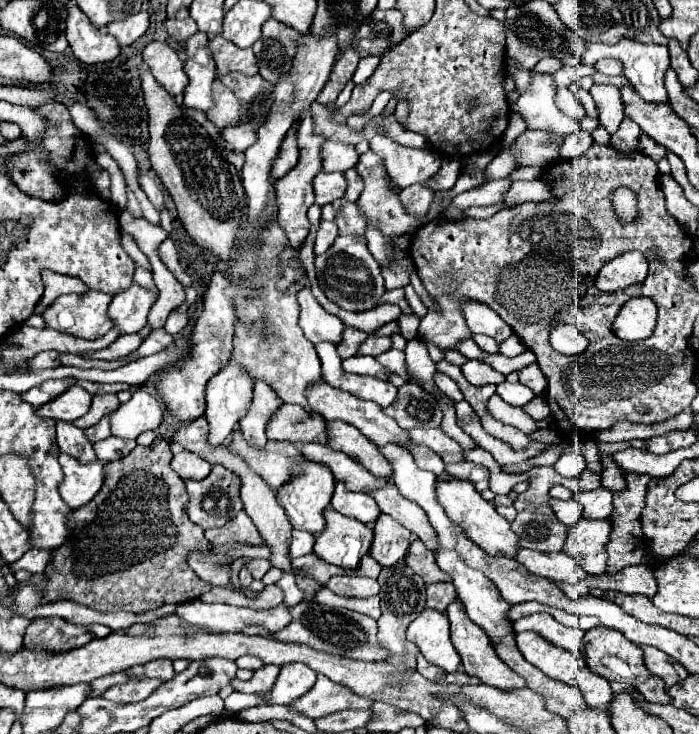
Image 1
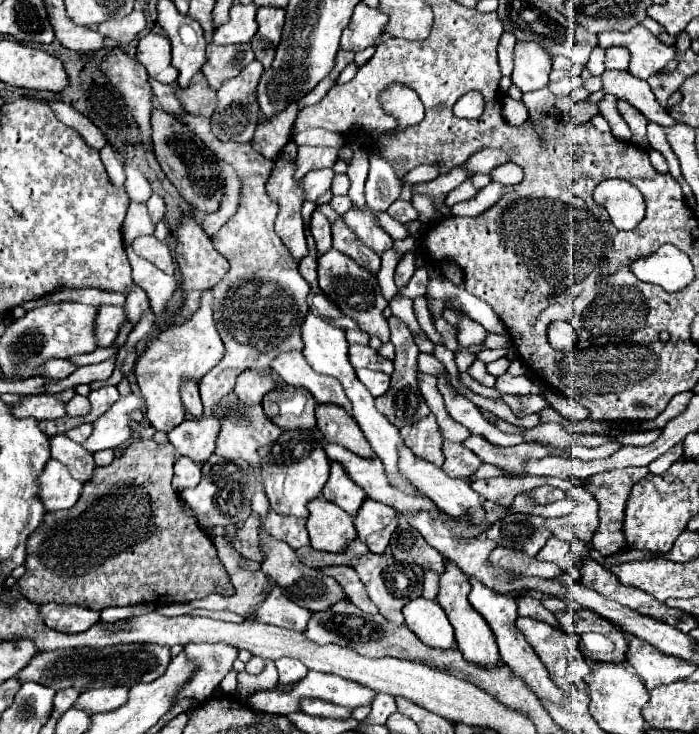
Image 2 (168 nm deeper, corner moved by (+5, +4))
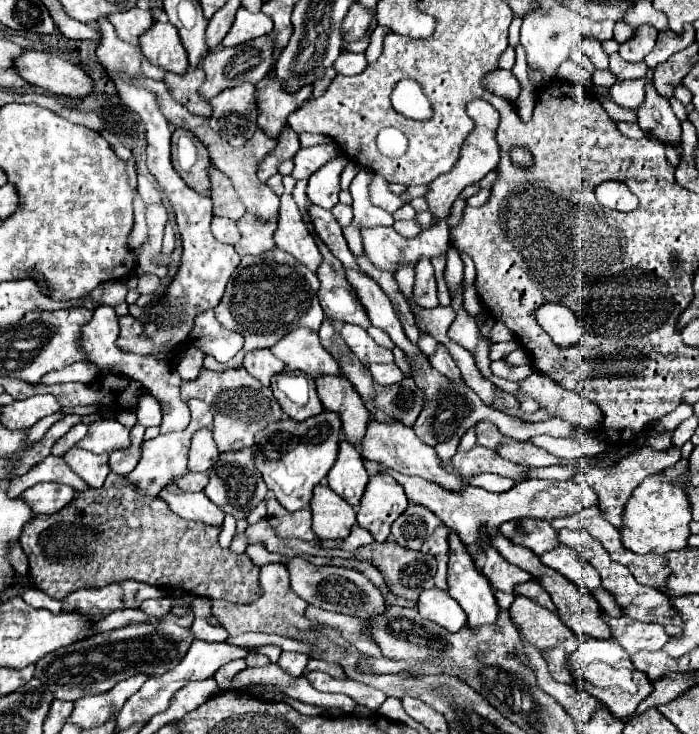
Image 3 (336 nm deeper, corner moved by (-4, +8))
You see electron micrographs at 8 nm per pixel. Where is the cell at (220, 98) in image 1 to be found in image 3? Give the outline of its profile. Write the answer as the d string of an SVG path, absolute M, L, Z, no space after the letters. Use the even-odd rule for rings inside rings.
M190 68L186 74L172 74L166 72L164 76L164 84L170 90L170 94L174 94L174 98L178 98L178 102L182 102L182 106L186 106L192 114L198 116L210 116L212 114L212 106L210 102L206 102L200 94L198 88L204 82L204 70L202 68Z

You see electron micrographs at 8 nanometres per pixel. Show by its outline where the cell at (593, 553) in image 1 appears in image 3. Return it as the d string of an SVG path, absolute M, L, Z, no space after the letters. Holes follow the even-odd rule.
M558 546L558 548L554 548L554 550L546 552L546 554L542 554L540 560L542 560L544 566L548 566L548 568L552 568L552 570L558 570L558 572L560 572L566 580L570 580L570 582L572 582L572 576L574 576L574 574L582 572L582 564L580 564L580 560L578 560L576 550L570 550L570 548L566 548L566 546Z

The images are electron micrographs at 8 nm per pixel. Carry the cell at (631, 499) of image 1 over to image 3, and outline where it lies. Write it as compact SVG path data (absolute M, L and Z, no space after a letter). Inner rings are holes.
M644 446L640 450L636 450L634 454L622 458L616 466L612 468L586 468L584 470L584 482L598 494L598 506L600 506L600 512L604 512L604 518L616 526L618 530L622 528L622 512L624 512L624 504L626 500L630 498L632 490L650 474L656 474L658 468L668 468L668 466L674 466L676 462L680 460L680 448L668 448L668 450L662 450L662 452L656 452L652 450L650 446Z

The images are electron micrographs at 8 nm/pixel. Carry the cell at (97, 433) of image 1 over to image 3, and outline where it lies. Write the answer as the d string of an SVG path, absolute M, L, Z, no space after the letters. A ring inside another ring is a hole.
M78 422L78 424L74 424L54 446L52 446L52 454L54 456L62 456L62 454L66 454L66 450L70 450L80 438L84 438L86 436L86 430L88 430L88 426L86 424L82 424L82 422Z

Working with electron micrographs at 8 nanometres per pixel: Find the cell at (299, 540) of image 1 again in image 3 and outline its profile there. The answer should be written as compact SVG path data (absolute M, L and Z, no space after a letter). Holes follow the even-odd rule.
M266 498L266 508L268 516L266 520L274 528L278 538L300 538L300 540L316 540L316 534L312 532L312 512L310 508L298 510L298 512L288 512L282 508L282 504L274 498Z

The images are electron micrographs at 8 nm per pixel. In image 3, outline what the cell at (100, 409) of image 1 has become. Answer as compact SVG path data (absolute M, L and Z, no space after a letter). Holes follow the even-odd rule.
M56 412L56 414L50 414L50 416L42 418L42 420L36 422L32 428L28 428L26 434L30 434L30 442L38 442L38 440L46 434L46 430L48 430L54 422L58 422L60 418L64 418L64 414L62 414L62 412Z

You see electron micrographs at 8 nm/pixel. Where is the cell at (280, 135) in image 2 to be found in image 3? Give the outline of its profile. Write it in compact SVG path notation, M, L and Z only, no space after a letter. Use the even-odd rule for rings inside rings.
M270 72L266 78L262 78L256 84L256 106L258 106L258 126L272 138L276 138L284 124L288 114L292 114L296 108L302 106L312 94L312 86L302 86L298 94L286 94L282 90L282 82L274 78Z

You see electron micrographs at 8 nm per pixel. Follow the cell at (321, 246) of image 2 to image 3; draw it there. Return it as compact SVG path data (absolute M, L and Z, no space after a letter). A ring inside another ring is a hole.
M308 204L308 214L310 214L310 218L312 218L312 224L314 224L316 234L318 234L318 236L322 238L322 242L330 248L330 252L332 252L346 268L354 268L354 270L362 272L360 266L356 264L354 254L348 250L348 244L346 244L346 240L344 240L344 236L342 236L342 228L338 226L336 218L334 218L328 210L318 208L316 204Z

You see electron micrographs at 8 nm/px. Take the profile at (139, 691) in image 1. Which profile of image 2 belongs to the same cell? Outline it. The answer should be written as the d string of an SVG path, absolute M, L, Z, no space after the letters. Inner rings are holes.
M121 686L91 688L79 696L79 700L75 702L75 708L87 710L89 714L97 714L97 712L117 710L127 700L129 700L129 688L121 688Z

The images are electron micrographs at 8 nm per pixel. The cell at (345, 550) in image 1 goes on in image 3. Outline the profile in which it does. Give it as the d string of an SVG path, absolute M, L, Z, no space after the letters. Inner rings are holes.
M318 484L314 488L310 508L314 514L312 530L320 540L342 540L356 524L354 508L350 508L348 502L338 498L326 484Z

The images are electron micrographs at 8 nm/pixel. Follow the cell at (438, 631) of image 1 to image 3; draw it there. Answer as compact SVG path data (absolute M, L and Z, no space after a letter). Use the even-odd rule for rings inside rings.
M440 588L422 590L418 598L418 612L422 618L438 622L450 632L458 632L466 624L466 614L460 608L460 604L454 598L450 598L446 590Z

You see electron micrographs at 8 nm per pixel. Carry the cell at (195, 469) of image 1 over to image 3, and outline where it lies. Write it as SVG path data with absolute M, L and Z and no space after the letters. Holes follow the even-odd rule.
M188 472L178 480L178 486L184 492L202 492L208 484L208 474L206 472Z

